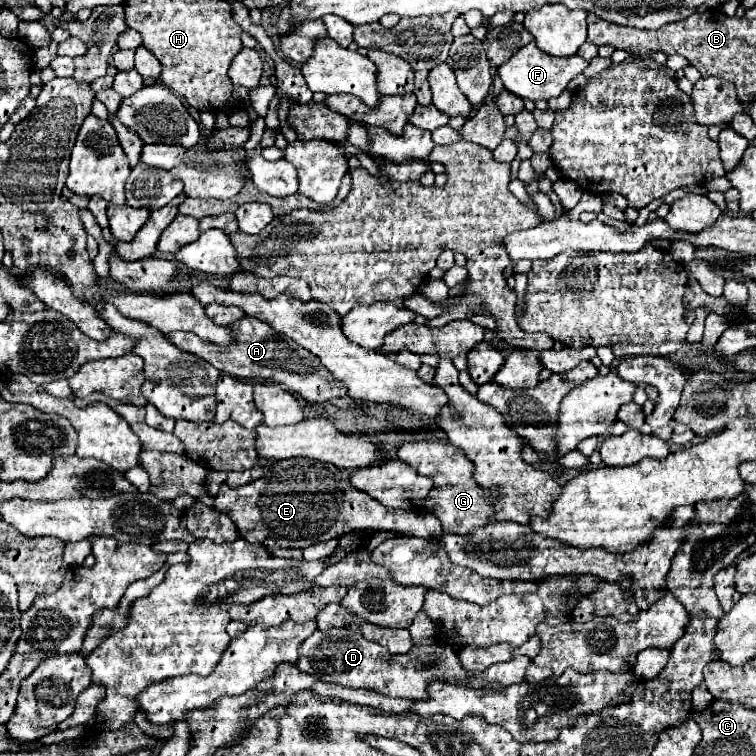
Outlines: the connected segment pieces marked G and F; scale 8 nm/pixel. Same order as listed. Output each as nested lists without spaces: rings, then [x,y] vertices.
[[[410,442],[398,450],[398,458],[410,464],[418,474],[432,478],[434,488],[428,494],[428,506],[424,510],[432,512],[442,522],[444,532],[468,538],[478,526],[496,522],[494,500],[500,496],[500,488],[482,488],[474,480],[474,464],[462,450],[444,442]]]
[[[530,42],[528,46],[520,48],[506,64],[502,64],[498,68],[498,74],[508,92],[536,102],[536,100],[548,100],[548,98],[558,96],[576,74],[584,72],[586,66],[588,66],[588,62],[582,60],[578,54],[568,56],[568,58],[554,58],[554,56],[548,56],[546,52],[542,52],[540,48],[536,48],[534,42]]]

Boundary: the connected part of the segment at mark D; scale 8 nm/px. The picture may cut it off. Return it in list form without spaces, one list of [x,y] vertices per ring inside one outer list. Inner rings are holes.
[[[346,628],[316,630],[300,648],[298,668],[310,676],[316,676],[322,682],[342,684],[348,688],[366,688],[392,698],[410,698],[410,700],[428,700],[428,684],[434,680],[446,684],[464,684],[470,688],[484,688],[490,684],[510,686],[526,682],[526,670],[530,666],[528,656],[516,656],[508,662],[492,664],[484,672],[466,670],[456,652],[446,646],[412,646],[406,654],[390,654],[384,646],[366,640],[358,632]]]

